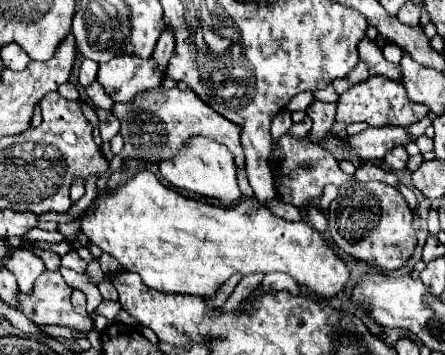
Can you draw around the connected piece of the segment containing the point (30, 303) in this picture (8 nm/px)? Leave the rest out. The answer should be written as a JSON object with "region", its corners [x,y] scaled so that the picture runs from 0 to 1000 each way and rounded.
{"region":[[[101,763],[83,792],[70,831],[47,825],[43,876],[83,915],[146,915],[178,932],[209,927],[200,887],[169,882],[160,859],[160,808],[133,763]]]}

